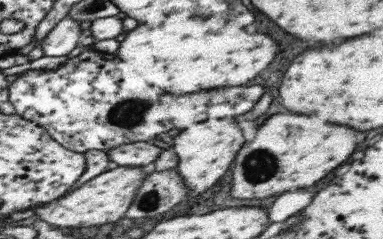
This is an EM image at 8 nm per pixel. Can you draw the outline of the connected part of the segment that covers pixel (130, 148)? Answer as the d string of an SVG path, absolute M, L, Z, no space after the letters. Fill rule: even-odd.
M131 142L108 150L107 155L118 166L143 167L151 164L164 150L153 142Z

